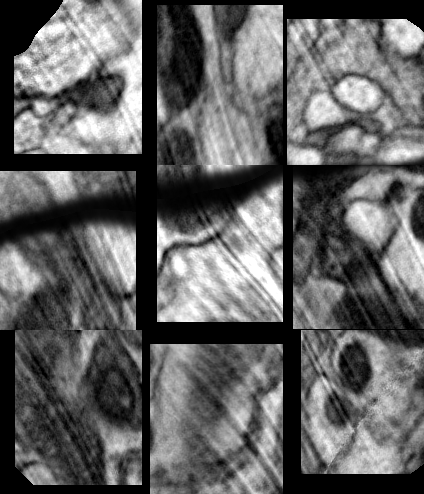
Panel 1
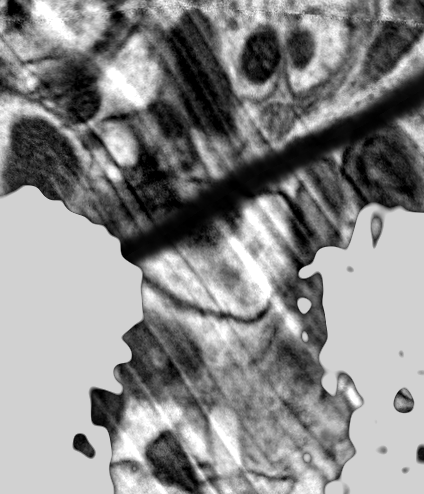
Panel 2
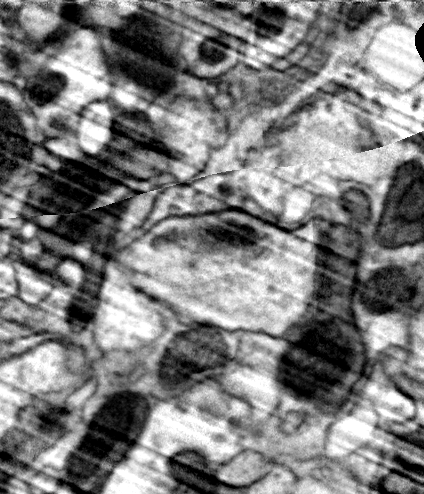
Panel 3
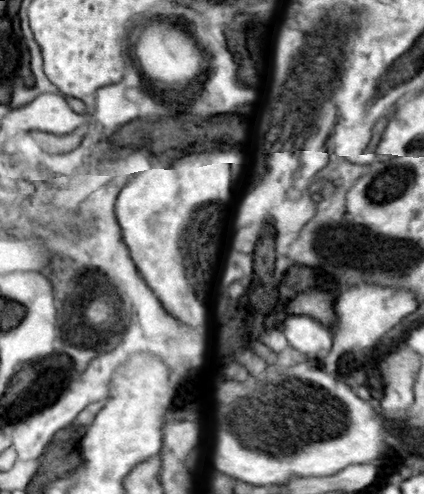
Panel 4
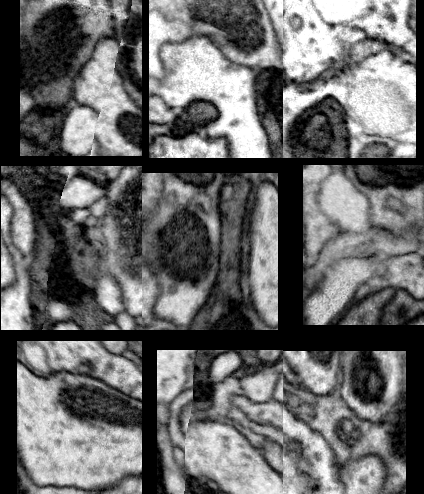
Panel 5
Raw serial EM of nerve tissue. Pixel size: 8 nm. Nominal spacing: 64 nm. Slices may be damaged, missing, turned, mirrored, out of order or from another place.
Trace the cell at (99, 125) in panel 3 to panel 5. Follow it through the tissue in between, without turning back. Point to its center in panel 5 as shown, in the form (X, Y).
(82, 128)

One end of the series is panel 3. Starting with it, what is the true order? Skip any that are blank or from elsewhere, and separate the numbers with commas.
3, 5, 1, 2, 4

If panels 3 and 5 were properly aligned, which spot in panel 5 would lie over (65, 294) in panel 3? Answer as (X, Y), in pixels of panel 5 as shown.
(224, 383)

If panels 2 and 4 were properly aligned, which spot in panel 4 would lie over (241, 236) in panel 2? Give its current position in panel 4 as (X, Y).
(192, 203)

